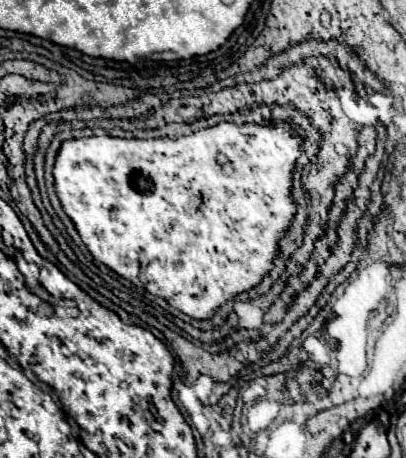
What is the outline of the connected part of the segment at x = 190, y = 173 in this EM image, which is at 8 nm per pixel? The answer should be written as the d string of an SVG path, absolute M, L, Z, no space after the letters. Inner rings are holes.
M221 122L219 126L195 132L185 138L177 140L123 140L123 138L111 138L111 136L93 136L93 138L75 138L61 144L53 168L55 176L55 190L63 204L63 210L67 216L75 222L77 232L89 252L115 270L119 276L127 278L135 286L143 286L147 292L165 298L173 308L181 310L183 314L205 320L211 318L213 312L231 296L253 288L259 284L259 280L271 270L271 260L277 252L279 238L287 232L291 218L295 214L295 204L289 196L291 190L291 172L295 158L299 156L299 144L301 138L293 134L293 128L289 124L285 126L259 126L259 124L233 124L233 122Z

